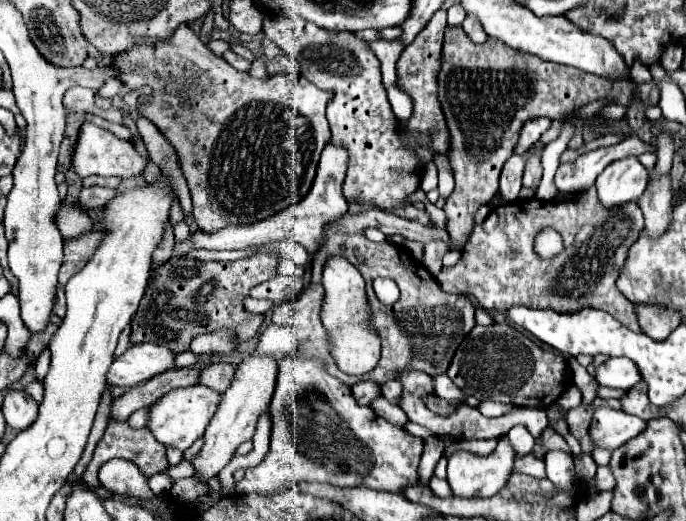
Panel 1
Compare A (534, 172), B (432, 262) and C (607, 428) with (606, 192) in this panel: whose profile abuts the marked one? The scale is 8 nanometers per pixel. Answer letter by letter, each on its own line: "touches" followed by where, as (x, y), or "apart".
A: apart
B: apart
C: apart

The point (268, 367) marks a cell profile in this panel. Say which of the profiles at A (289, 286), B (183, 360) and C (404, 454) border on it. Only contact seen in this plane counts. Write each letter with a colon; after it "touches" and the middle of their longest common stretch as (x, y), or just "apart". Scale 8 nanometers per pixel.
A: apart
B: apart
C: touches (275, 385)

